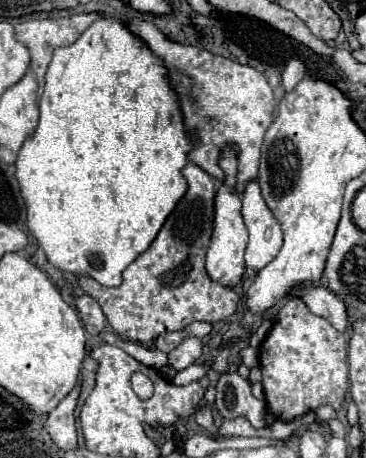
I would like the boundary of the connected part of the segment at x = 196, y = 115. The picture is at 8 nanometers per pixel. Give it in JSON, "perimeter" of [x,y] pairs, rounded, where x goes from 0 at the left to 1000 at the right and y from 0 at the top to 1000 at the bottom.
{"perimeter":[[[355,41],[350,59],[372,72],[421,120],[443,124],[448,142],[464,155],[464,181],[492,207],[492,229],[503,242],[503,269],[514,286],[541,282],[546,312],[514,338],[525,356],[552,365],[585,391],[607,395],[612,378],[596,365],[596,334],[612,317],[645,312],[656,325],[650,338],[650,421],[667,404],[705,386],[710,360],[710,321],[721,290],[749,255],[749,207],[743,186],[727,168],[683,142],[656,142],[628,129],[579,120],[557,107],[525,98],[486,98],[459,90],[415,50],[388,41]]]}

